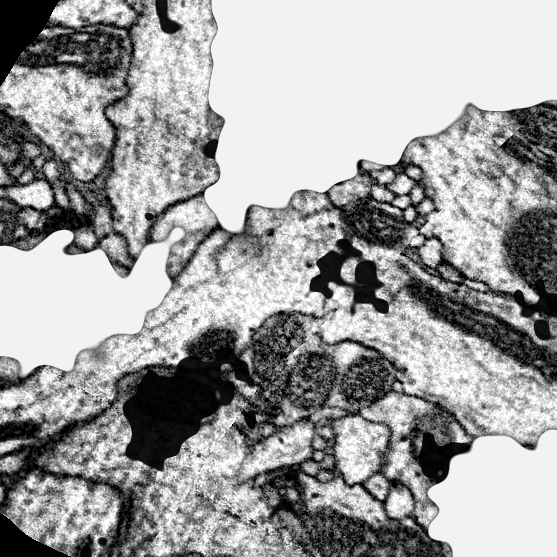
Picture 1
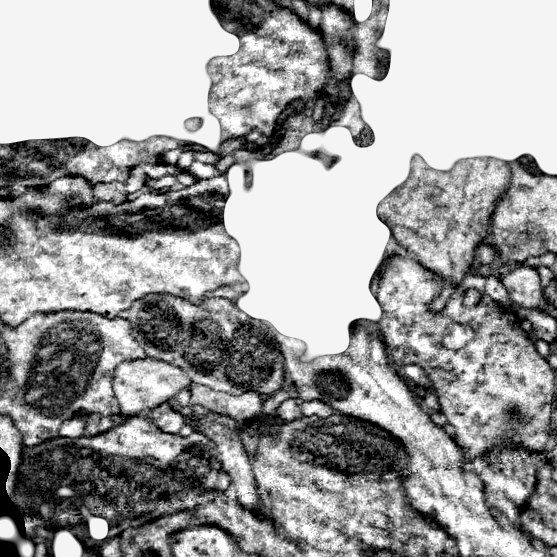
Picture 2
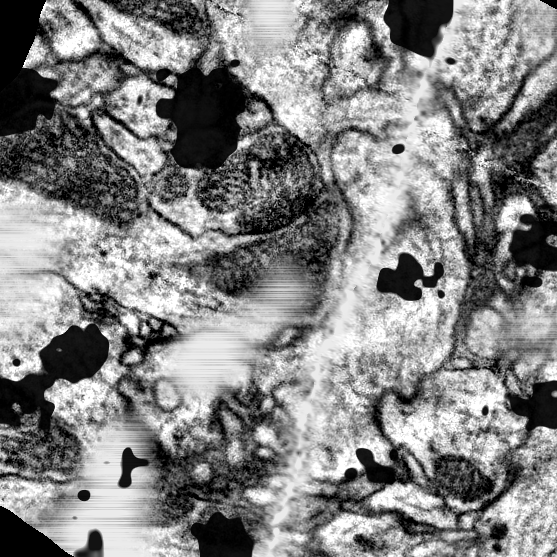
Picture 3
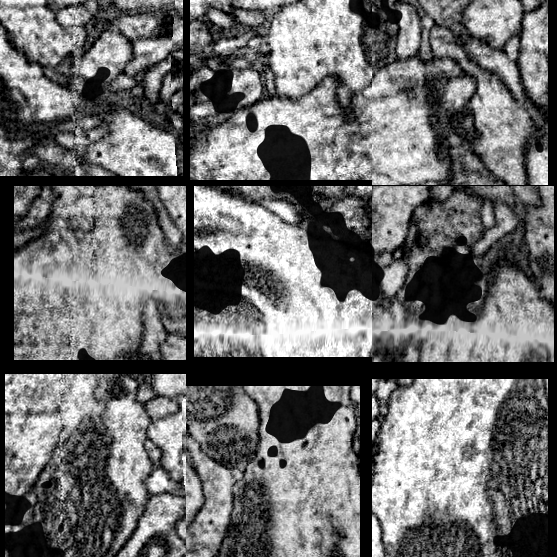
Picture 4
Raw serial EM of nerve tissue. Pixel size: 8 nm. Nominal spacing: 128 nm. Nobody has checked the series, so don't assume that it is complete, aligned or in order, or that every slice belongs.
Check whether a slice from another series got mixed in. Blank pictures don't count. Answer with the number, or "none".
none

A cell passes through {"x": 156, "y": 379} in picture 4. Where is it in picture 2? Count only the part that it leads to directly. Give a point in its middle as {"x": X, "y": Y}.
{"x": 234, "y": 463}

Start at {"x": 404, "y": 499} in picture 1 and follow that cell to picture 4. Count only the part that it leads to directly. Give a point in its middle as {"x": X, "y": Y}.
{"x": 157, "y": 482}

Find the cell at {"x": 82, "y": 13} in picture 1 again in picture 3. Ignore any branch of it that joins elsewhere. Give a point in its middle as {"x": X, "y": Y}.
{"x": 421, "y": 504}

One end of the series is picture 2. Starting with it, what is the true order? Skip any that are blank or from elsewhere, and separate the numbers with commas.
2, 1, 4, 3

